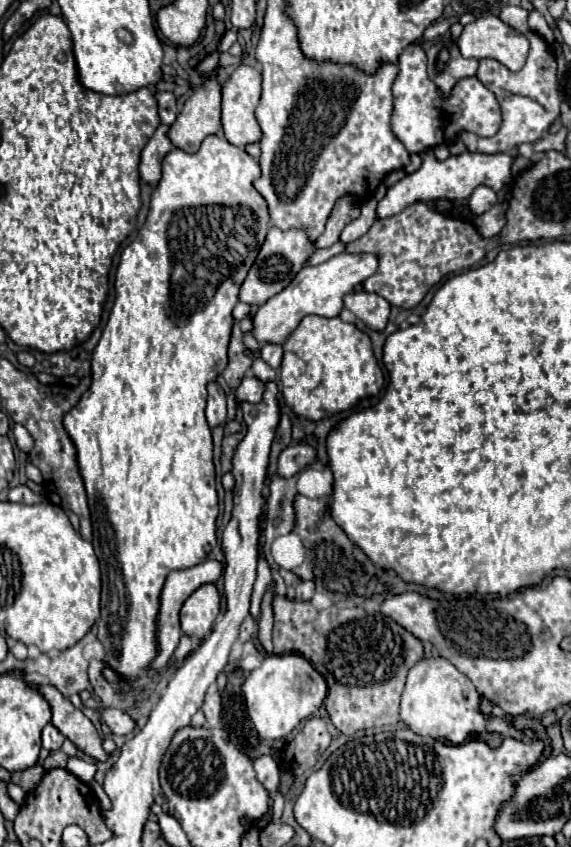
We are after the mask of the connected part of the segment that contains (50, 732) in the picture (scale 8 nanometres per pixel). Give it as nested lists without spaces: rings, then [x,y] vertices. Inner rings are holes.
[[[52,724],[44,726],[44,730],[42,730],[42,748],[50,750],[50,752],[56,752],[56,750],[60,750],[62,742],[64,742],[64,736]]]

